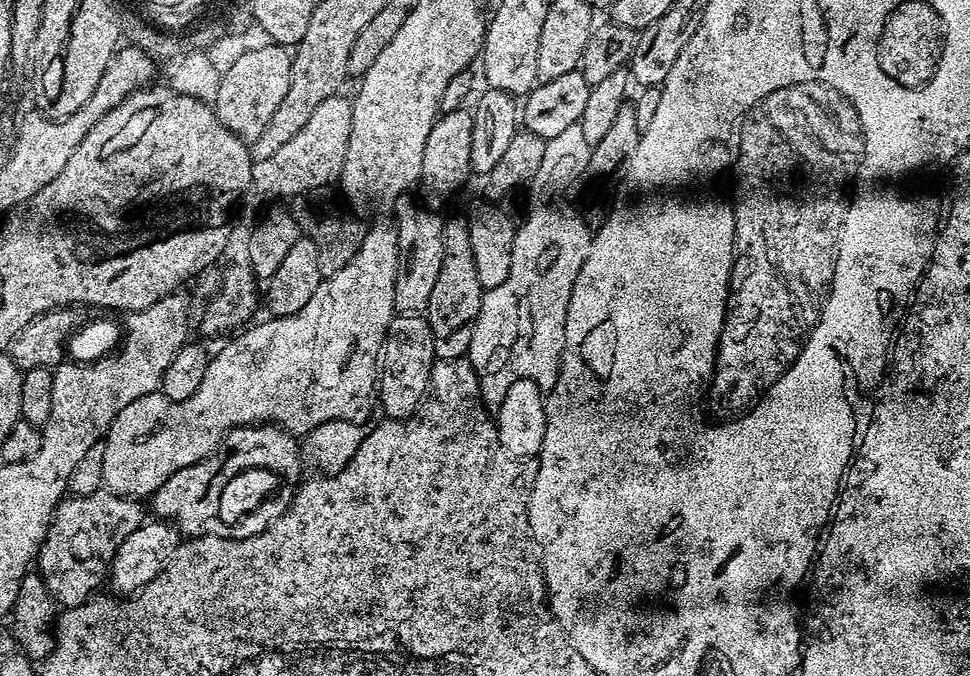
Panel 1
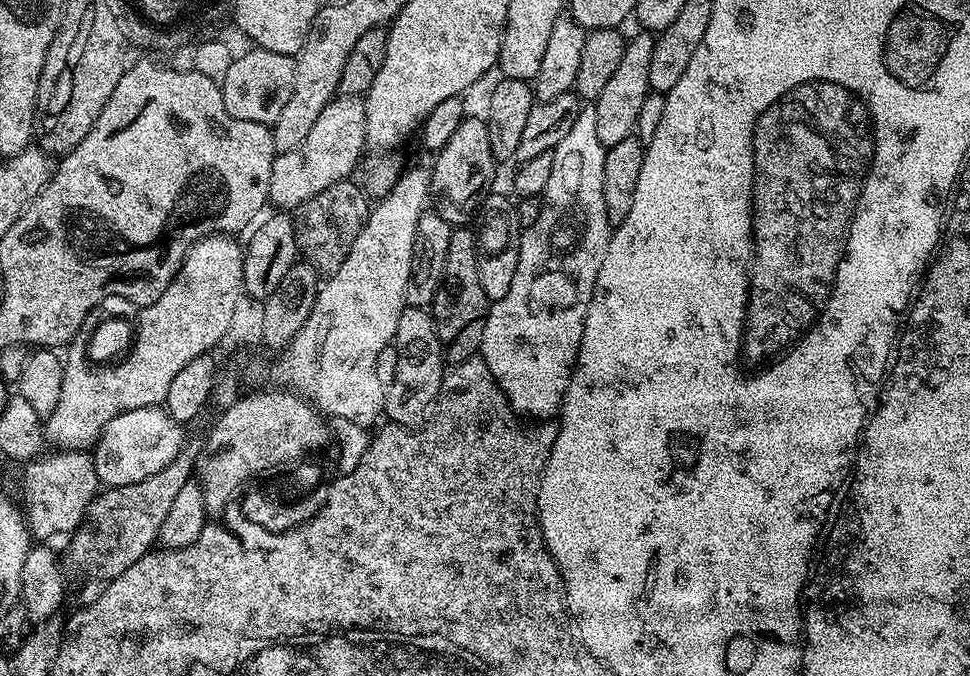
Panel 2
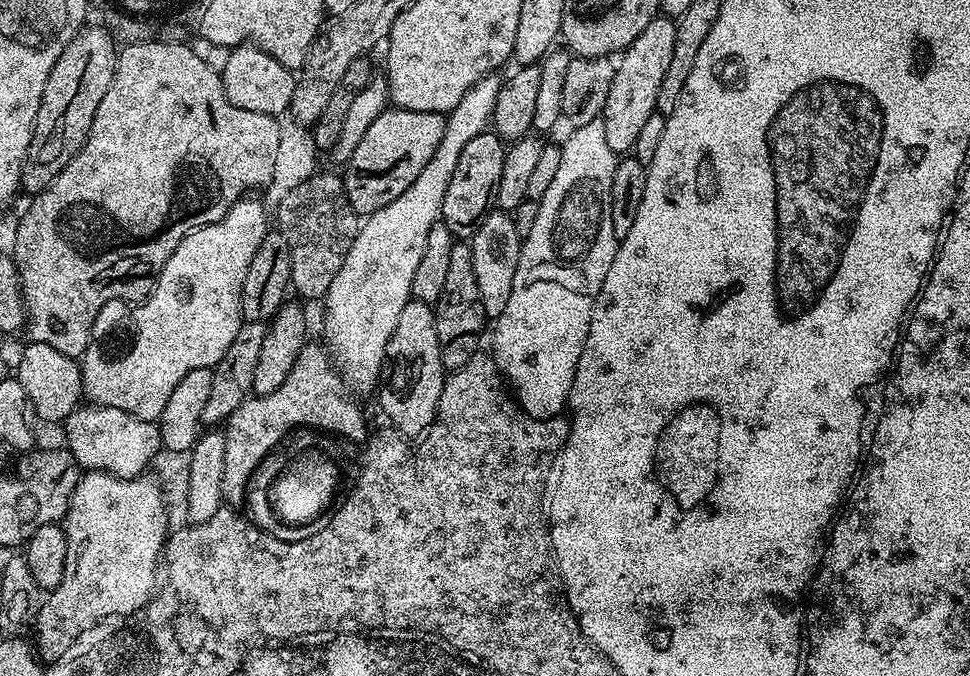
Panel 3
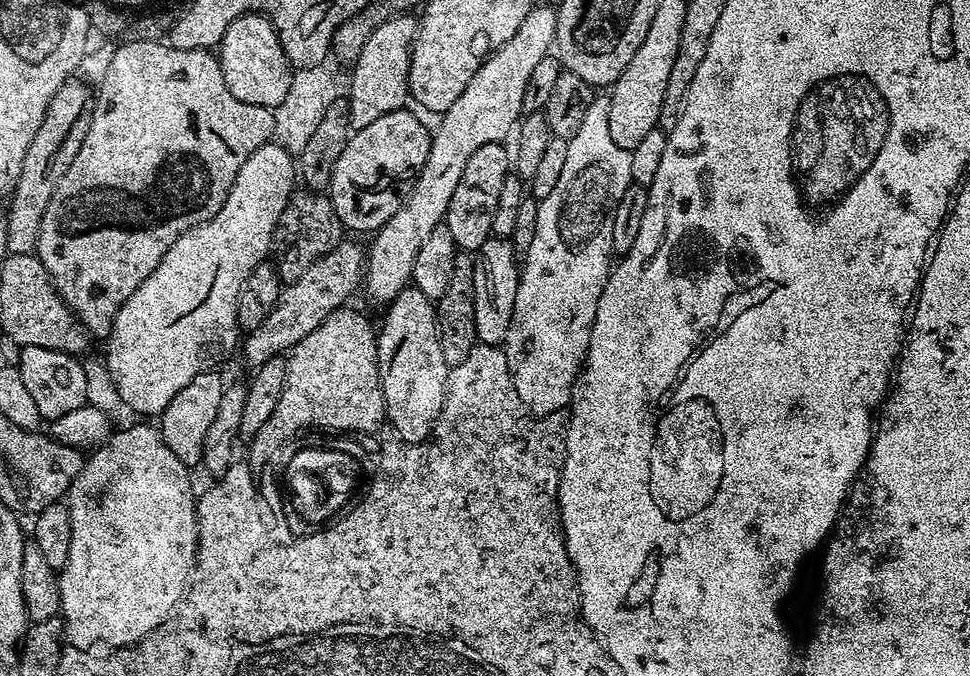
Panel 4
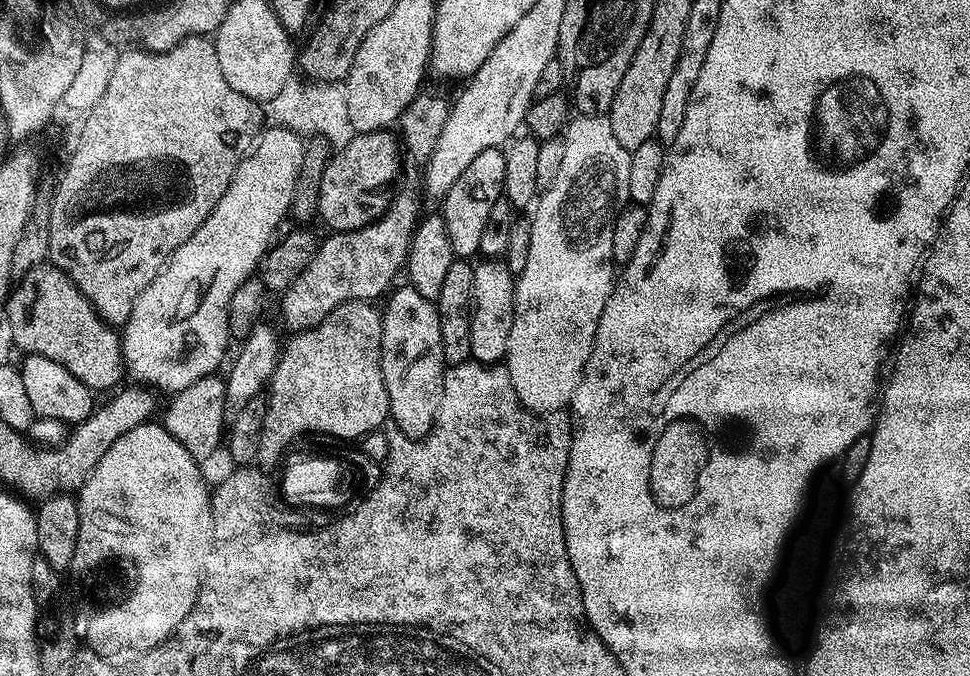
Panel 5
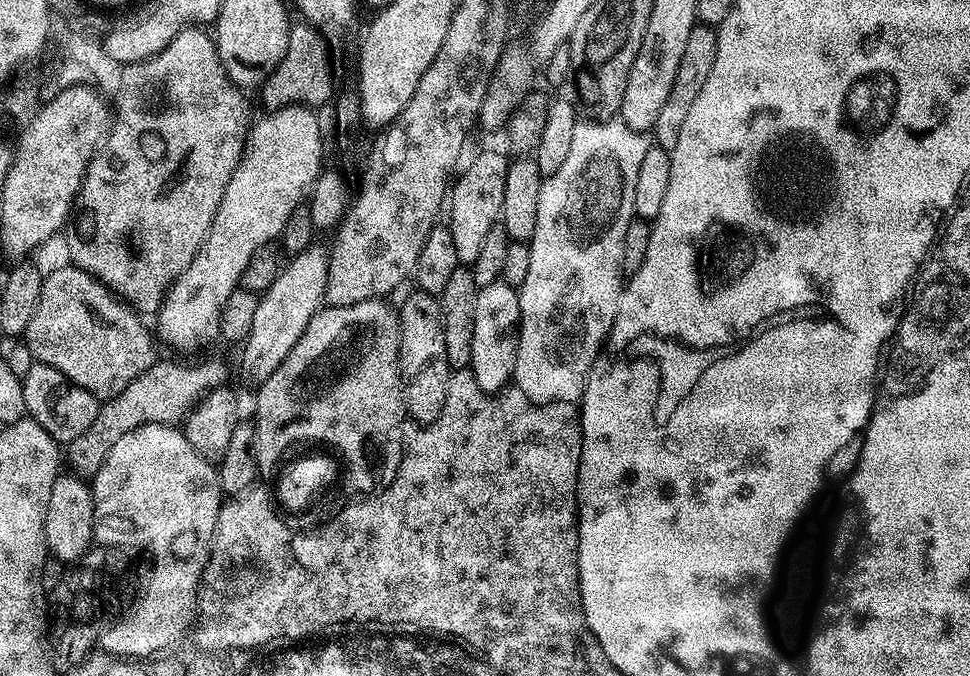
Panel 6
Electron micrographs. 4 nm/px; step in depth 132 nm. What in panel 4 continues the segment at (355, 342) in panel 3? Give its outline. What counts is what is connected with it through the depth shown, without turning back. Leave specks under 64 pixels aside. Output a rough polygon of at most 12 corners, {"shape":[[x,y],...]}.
{"shape":[[537,6],[440,117],[406,203],[371,237],[365,292],[409,287],[478,146],[521,119],[556,39]]}

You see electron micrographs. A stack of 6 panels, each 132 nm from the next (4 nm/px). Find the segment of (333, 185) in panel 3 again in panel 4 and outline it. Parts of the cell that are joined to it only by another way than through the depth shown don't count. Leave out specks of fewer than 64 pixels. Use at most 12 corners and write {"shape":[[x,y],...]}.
{"shape":[[293,191],[272,235],[292,284],[342,243],[327,195]]}

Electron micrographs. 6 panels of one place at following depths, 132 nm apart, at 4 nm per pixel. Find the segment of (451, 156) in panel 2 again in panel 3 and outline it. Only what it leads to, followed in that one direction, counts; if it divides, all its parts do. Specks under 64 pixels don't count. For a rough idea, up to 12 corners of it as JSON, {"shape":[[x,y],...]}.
{"shape":[[478,133],[458,154],[440,220],[472,237],[502,178],[505,141]]}

